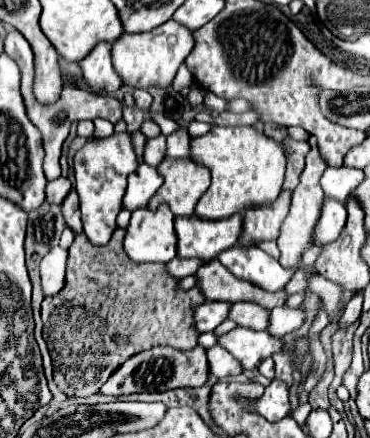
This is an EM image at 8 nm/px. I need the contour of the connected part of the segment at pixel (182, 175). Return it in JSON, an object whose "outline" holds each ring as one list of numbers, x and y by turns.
{"outline":[[165,157,157,171,163,177,163,185,151,197,147,207,155,211,159,205,169,205,175,217,191,217,195,213,197,201,203,197,211,183,207,167,201,167,191,159,173,161]]}

